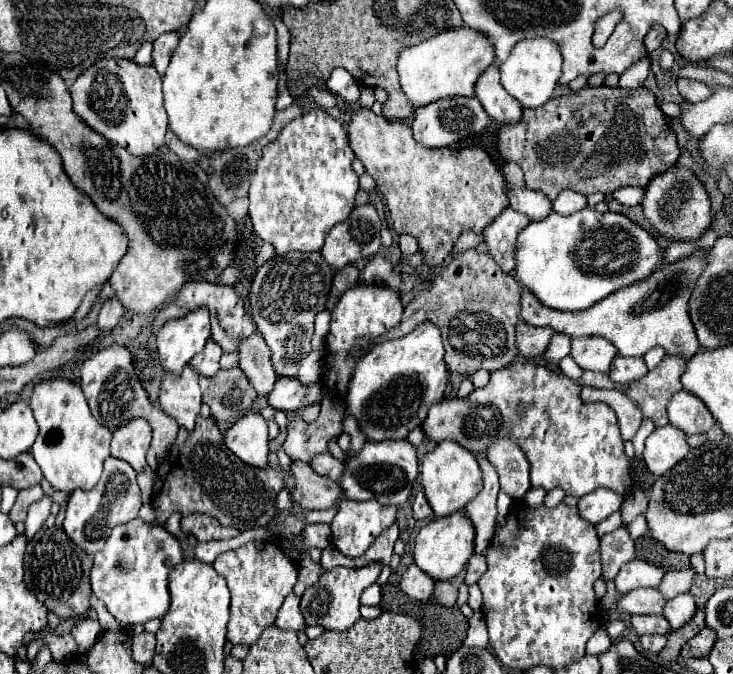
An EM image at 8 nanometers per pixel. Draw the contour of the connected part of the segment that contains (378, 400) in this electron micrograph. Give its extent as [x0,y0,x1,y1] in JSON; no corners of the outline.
[348,323,448,441]

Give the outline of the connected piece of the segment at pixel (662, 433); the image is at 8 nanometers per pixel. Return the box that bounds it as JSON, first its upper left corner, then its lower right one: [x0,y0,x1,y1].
[642,423,690,475]

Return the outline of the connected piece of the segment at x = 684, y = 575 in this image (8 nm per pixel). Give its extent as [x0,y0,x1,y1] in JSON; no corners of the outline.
[660,569,694,599]

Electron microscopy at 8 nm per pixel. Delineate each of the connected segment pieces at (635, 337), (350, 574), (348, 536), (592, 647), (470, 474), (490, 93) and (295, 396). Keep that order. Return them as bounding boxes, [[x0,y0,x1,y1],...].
[[520,251,706,361],[300,563,382,631],[330,499,398,557],[586,627,612,655],[420,441,482,517],[476,65,522,125],[268,377,322,411]]

